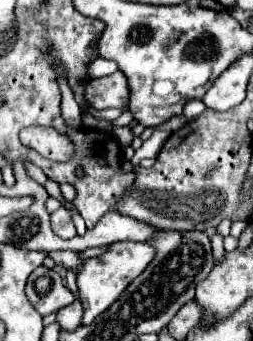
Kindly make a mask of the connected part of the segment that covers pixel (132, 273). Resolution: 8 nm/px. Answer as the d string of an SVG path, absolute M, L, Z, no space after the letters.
M119 241L109 245L109 249L93 259L83 259L79 253L73 251L57 251L49 253L49 257L63 265L65 271L75 271L77 273L77 287L79 287L79 299L83 301L83 323L91 325L97 315L101 315L107 307L111 307L119 295L133 283L145 267L153 261L153 247L149 243L133 243L133 241Z

